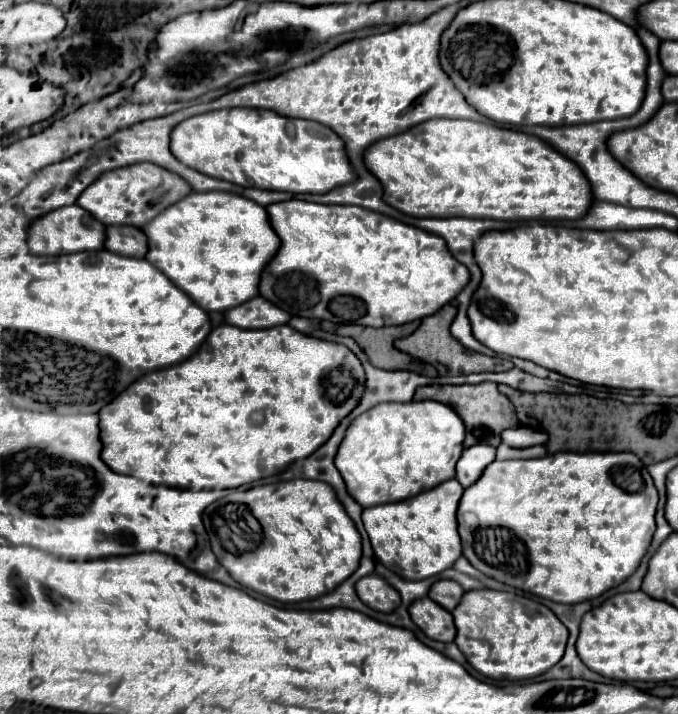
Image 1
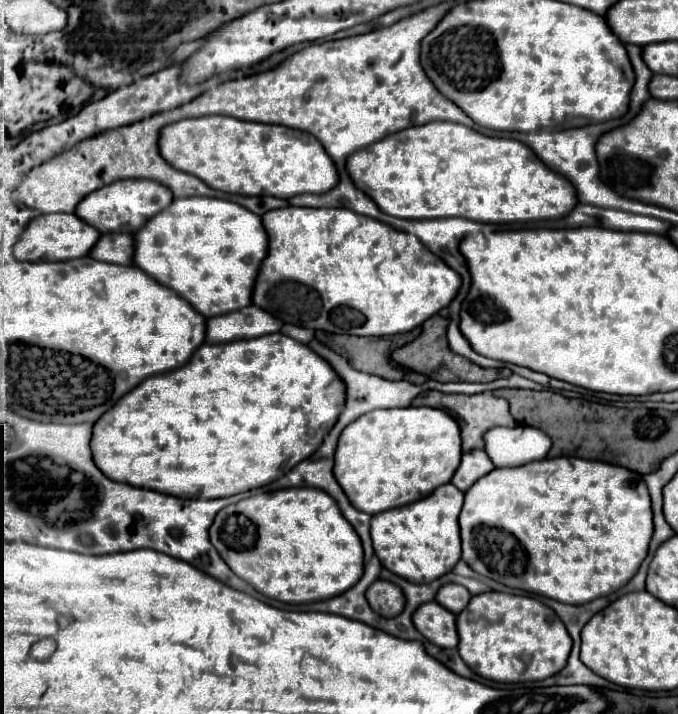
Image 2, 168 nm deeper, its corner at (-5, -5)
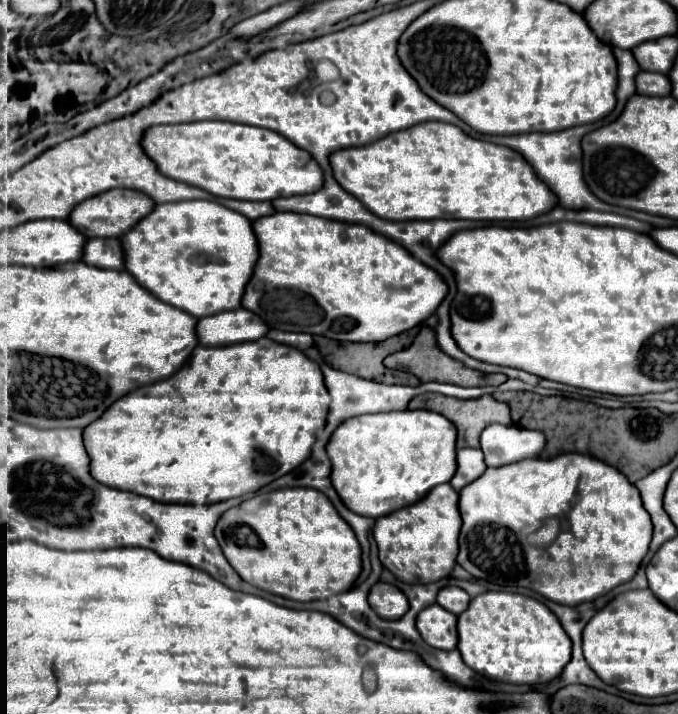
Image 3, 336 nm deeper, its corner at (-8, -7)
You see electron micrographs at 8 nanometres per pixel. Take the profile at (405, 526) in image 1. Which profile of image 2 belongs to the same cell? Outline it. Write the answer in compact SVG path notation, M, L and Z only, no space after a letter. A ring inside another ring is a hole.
M446 483L420 501L372 515L370 535L380 563L394 575L412 583L430 583L450 573L460 561L458 515L462 501L464 493L452 487L452 483Z

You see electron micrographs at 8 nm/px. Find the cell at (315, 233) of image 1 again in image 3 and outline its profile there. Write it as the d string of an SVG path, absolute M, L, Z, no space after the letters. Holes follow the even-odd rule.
M273 213L253 221L253 227L261 257L247 283L243 307L259 315L269 327L323 335L335 341L379 343L421 325L447 297L447 283L435 269L427 269L399 243L371 231L367 225L341 223L305 213Z

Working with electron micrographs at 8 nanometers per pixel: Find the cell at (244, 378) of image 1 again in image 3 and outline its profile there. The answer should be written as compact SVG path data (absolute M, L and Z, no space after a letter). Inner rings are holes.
M263 337L259 341L237 343L237 345L227 345L227 347L199 345L195 349L195 353L189 357L189 361L175 375L171 375L169 379L151 383L151 385L143 385L143 387L127 393L119 401L115 401L115 405L111 405L111 409L107 409L107 413L103 413L99 417L99 421L93 421L91 425L87 425L87 429L83 429L83 441L85 441L85 449L91 457L91 473L93 473L93 459L95 459L95 473L93 475L99 483L115 487L115 489L139 493L139 495L151 497L155 501L161 501L161 503L205 505L205 503L219 503L225 499L255 493L257 489L271 483L273 479L297 469L303 461L309 459L311 447L313 447L317 435L325 429L327 413L329 413L329 393L323 383L323 373L321 373L319 365L295 347L277 343L269 337Z

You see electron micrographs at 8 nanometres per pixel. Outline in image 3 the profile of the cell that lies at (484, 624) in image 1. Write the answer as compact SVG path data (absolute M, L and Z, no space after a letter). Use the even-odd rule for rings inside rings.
M487 591L471 599L465 613L457 621L459 645L463 661L479 675L513 683L533 685L545 683L561 675L571 659L571 639L563 633L557 617L537 599L521 593Z

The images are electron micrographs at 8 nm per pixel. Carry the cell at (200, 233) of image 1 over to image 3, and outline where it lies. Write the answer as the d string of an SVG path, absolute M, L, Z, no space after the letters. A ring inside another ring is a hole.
M177 201L155 209L121 237L125 269L161 301L205 317L241 307L241 297L251 279L259 245L251 221L215 201Z

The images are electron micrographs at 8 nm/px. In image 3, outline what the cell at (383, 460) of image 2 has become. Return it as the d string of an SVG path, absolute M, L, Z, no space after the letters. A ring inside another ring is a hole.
M389 411L343 421L331 435L327 453L333 463L331 481L343 503L363 517L383 517L411 505L435 485L451 481L457 469L457 429L435 411Z

